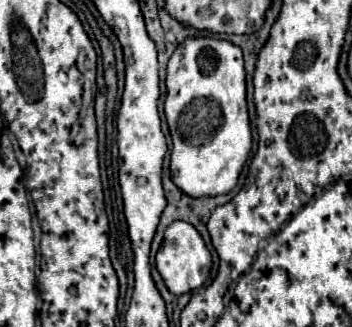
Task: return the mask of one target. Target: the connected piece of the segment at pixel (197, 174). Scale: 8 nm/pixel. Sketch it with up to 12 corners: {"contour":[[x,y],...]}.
{"contour":[[243,51],[167,63],[171,179],[229,193],[251,151]]}

